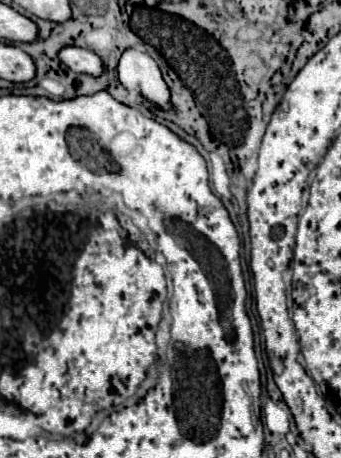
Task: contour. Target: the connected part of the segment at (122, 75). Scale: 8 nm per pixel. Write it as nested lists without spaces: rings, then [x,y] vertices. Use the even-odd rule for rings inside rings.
[[[128,48],[118,64],[118,80],[130,92],[142,94],[144,100],[152,102],[162,110],[172,110],[170,90],[162,78],[158,64],[146,52]]]

